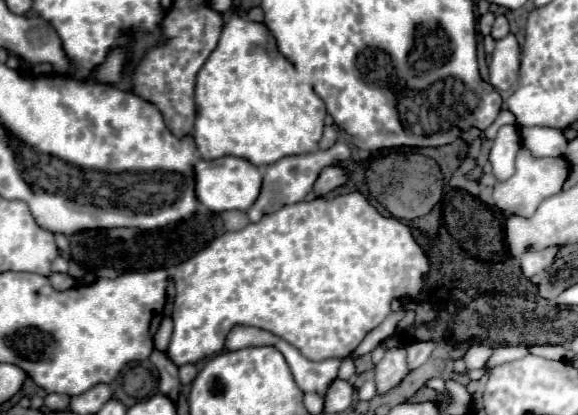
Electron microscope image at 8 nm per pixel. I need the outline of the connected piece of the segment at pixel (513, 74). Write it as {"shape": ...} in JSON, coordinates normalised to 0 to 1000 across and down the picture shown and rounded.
{"shape":[[[888,82],[860,96],[853,140],[846,154],[846,198],[863,217],[884,217],[898,193],[898,154],[901,154],[901,116]]]}

